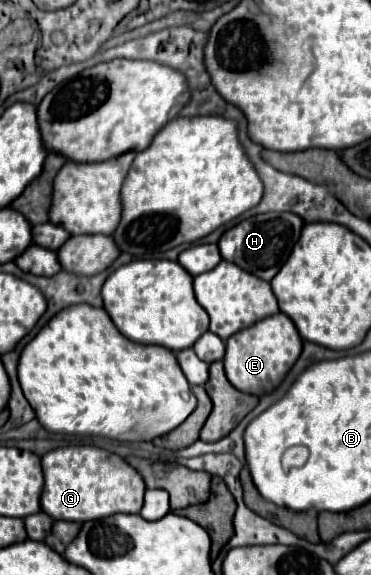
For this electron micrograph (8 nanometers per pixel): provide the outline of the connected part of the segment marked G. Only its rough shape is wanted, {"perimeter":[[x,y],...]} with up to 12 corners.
{"perimeter":[[91,445],[41,459],[41,511],[91,521],[139,513],[141,475]]}

